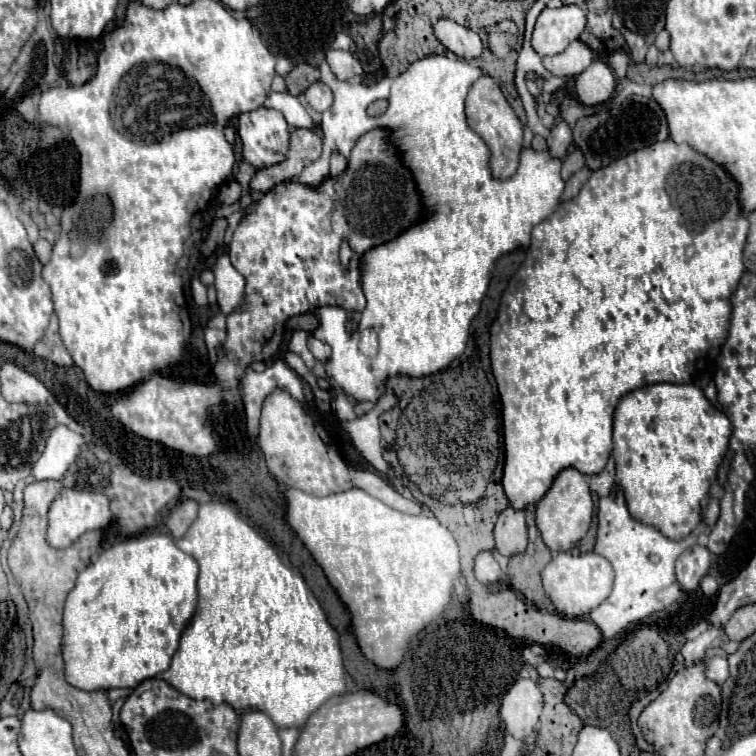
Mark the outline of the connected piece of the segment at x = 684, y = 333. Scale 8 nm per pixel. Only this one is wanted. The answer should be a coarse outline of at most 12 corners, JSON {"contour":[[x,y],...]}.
{"contour":[[671,138],[533,228],[491,324],[509,506],[727,340],[737,182]]}

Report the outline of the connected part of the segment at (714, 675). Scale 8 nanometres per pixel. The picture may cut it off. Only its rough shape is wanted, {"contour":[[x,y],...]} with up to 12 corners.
{"contour":[[715,656],[707,664],[707,676],[723,684],[729,678],[729,662]]}

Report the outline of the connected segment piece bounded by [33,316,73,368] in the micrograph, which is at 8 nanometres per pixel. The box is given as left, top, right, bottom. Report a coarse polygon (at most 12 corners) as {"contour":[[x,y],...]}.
{"contour":[[55,316],[33,354],[65,368],[73,358],[59,338]]}

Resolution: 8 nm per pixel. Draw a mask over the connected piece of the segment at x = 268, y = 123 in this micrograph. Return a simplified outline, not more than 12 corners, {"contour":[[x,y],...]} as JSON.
{"contour":[[281,112],[239,114],[243,160],[265,168],[285,160],[289,128]]}

